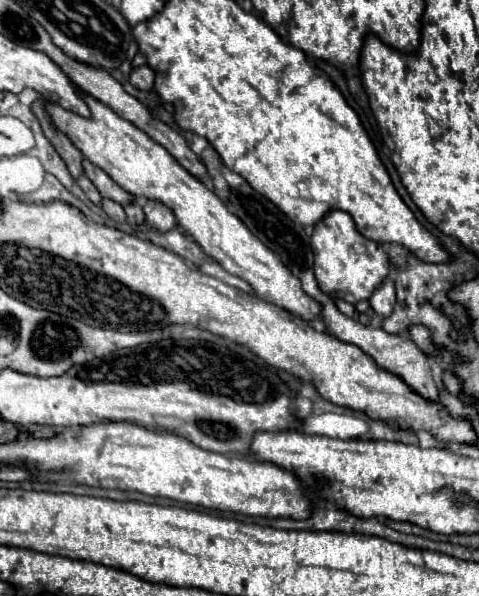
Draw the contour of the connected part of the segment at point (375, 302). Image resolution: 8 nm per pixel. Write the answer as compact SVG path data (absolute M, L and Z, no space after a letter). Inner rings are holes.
M391 279L383 281L383 285L371 295L369 303L371 303L375 315L379 315L383 319L389 317L391 311L393 311L393 303L395 303L395 285L393 285L393 281Z

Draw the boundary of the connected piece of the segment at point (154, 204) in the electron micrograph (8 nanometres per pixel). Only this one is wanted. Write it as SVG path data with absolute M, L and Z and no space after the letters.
M141 201L143 205L143 211L145 211L145 221L151 229L155 231L171 231L177 221L175 221L175 215L169 207L165 207L163 203L159 201Z

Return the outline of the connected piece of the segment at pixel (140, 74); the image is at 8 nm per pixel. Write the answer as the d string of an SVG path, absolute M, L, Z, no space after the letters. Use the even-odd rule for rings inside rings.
M141 65L137 69L131 71L131 85L137 87L139 91L153 91L153 83L155 83L155 73L151 71L151 67Z

